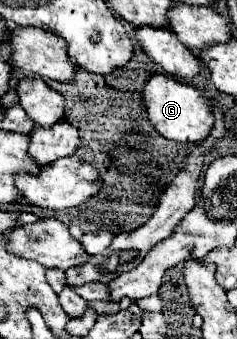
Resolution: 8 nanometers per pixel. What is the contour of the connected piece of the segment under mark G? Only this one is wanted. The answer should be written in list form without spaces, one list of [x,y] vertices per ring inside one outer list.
[[[152,74],[144,82],[142,90],[142,100],[146,104],[146,112],[150,116],[150,122],[154,128],[164,136],[174,142],[202,142],[212,126],[214,126],[214,116],[208,98],[204,98],[196,88],[182,84],[174,78],[168,78],[166,74]]]

